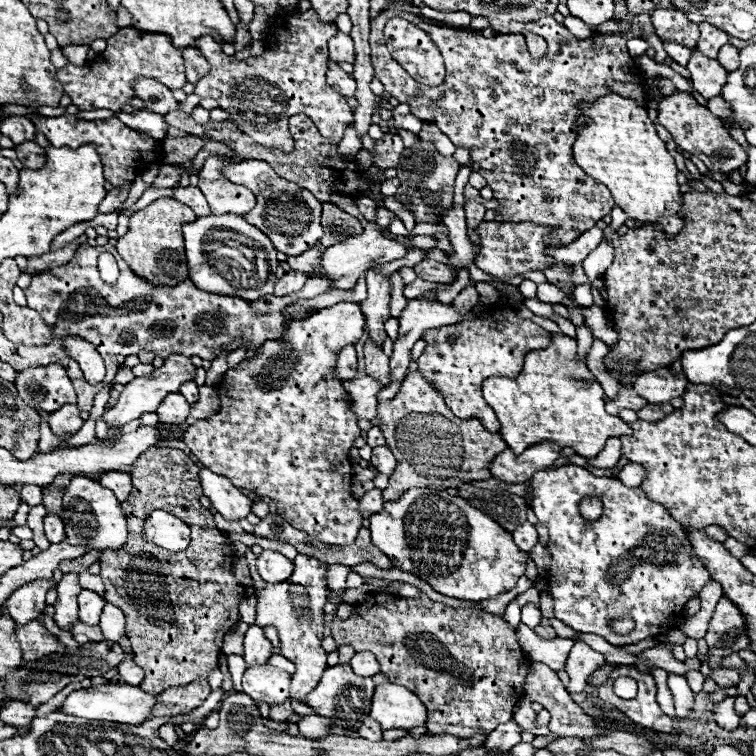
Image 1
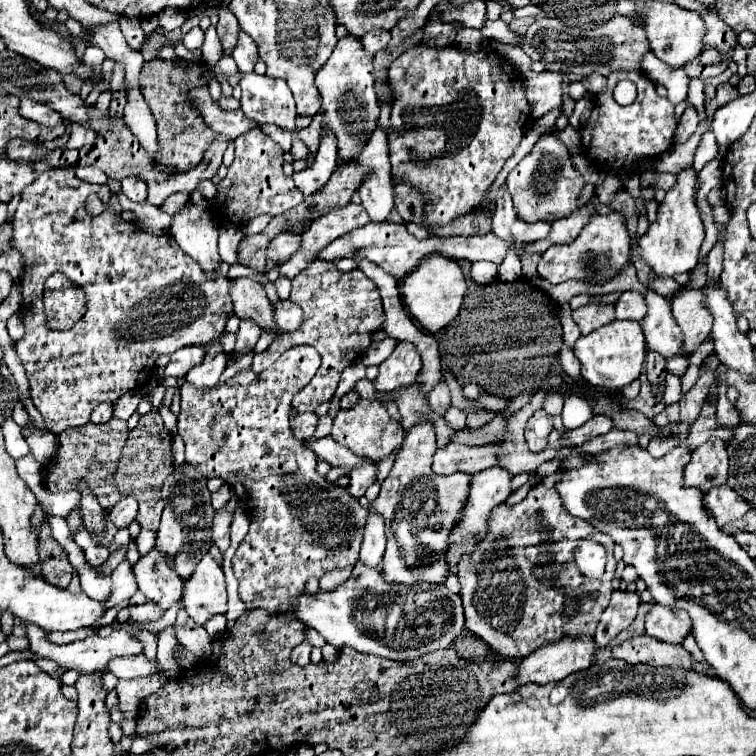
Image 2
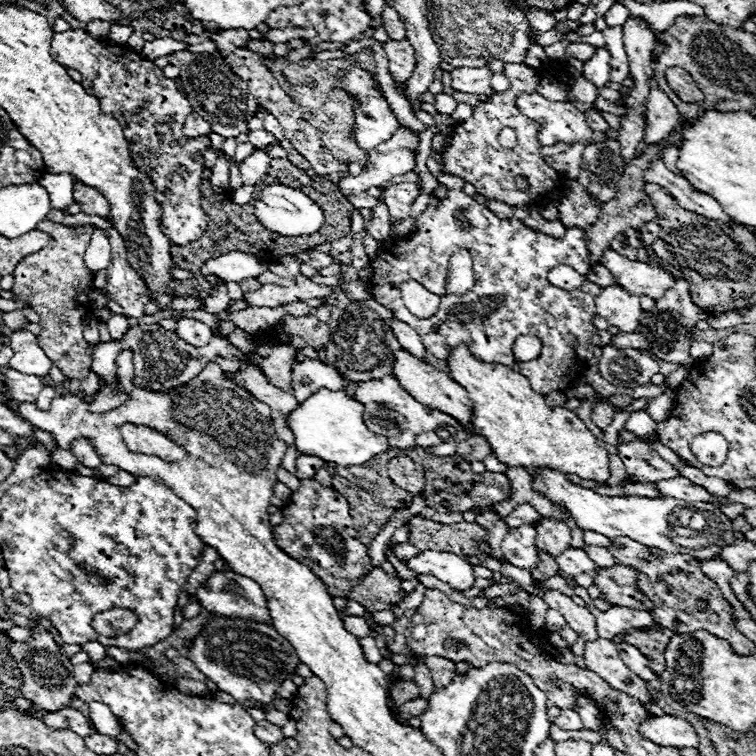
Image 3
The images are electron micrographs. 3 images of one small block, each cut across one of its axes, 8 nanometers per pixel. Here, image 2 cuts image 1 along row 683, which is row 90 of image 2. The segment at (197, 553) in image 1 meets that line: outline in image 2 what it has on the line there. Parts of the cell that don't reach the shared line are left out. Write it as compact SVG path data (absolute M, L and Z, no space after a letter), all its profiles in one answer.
M148 60L142 66L140 74L140 88L144 92L144 98L150 104L150 110L158 124L158 140L160 140L160 164L172 166L180 172L194 168L208 146L216 140L216 132L206 126L206 122L200 118L200 112L190 102L188 92L194 86L208 86L212 80L212 72L206 68L204 62L168 62L168 60Z

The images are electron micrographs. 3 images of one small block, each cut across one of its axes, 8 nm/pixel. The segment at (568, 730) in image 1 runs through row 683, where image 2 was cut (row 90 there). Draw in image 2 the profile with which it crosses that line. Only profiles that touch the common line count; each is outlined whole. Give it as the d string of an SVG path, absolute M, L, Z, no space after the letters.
M524 72L522 84L526 90L526 98L530 112L534 118L544 116L546 112L562 106L562 76L560 72Z

